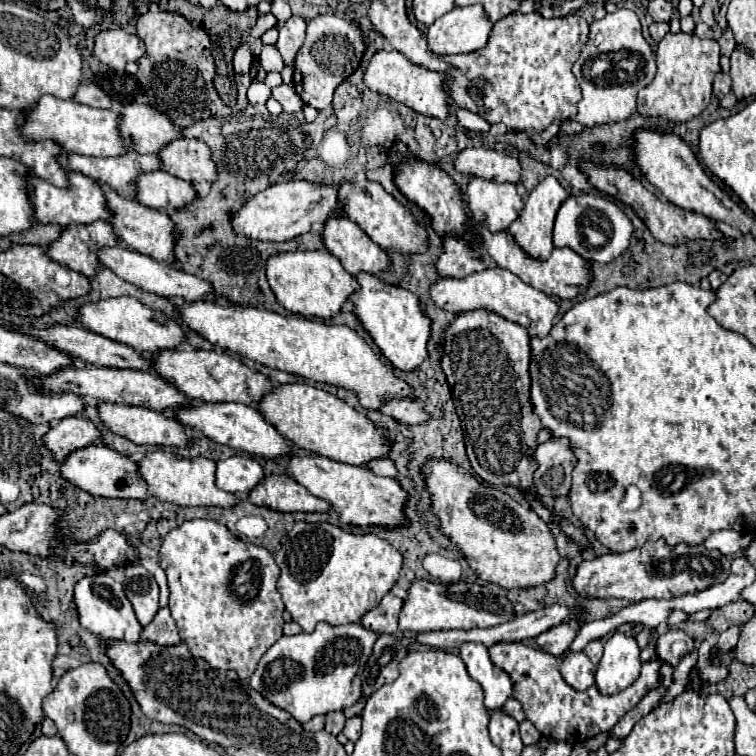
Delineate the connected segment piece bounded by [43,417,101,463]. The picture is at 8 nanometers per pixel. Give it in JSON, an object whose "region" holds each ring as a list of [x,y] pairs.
{"region":[[[65,417],[49,429],[43,437],[43,445],[53,453],[55,461],[63,461],[71,451],[101,441],[97,427],[81,417]]]}

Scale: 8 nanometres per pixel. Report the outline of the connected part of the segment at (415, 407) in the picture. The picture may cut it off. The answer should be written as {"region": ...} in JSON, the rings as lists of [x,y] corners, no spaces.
{"region":[[[387,399],[379,411],[393,417],[401,425],[417,425],[429,419],[429,415],[423,411],[423,403],[413,399]]]}

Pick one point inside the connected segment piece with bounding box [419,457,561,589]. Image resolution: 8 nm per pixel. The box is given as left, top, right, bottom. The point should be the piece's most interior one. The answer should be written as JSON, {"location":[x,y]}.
{"location":[504,542]}

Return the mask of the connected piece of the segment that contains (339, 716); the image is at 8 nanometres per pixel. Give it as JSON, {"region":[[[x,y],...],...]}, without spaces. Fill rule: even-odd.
{"region":[[[341,711],[335,713],[327,713],[327,723],[325,723],[325,731],[331,735],[339,735],[343,731],[345,725],[345,715]]]}

